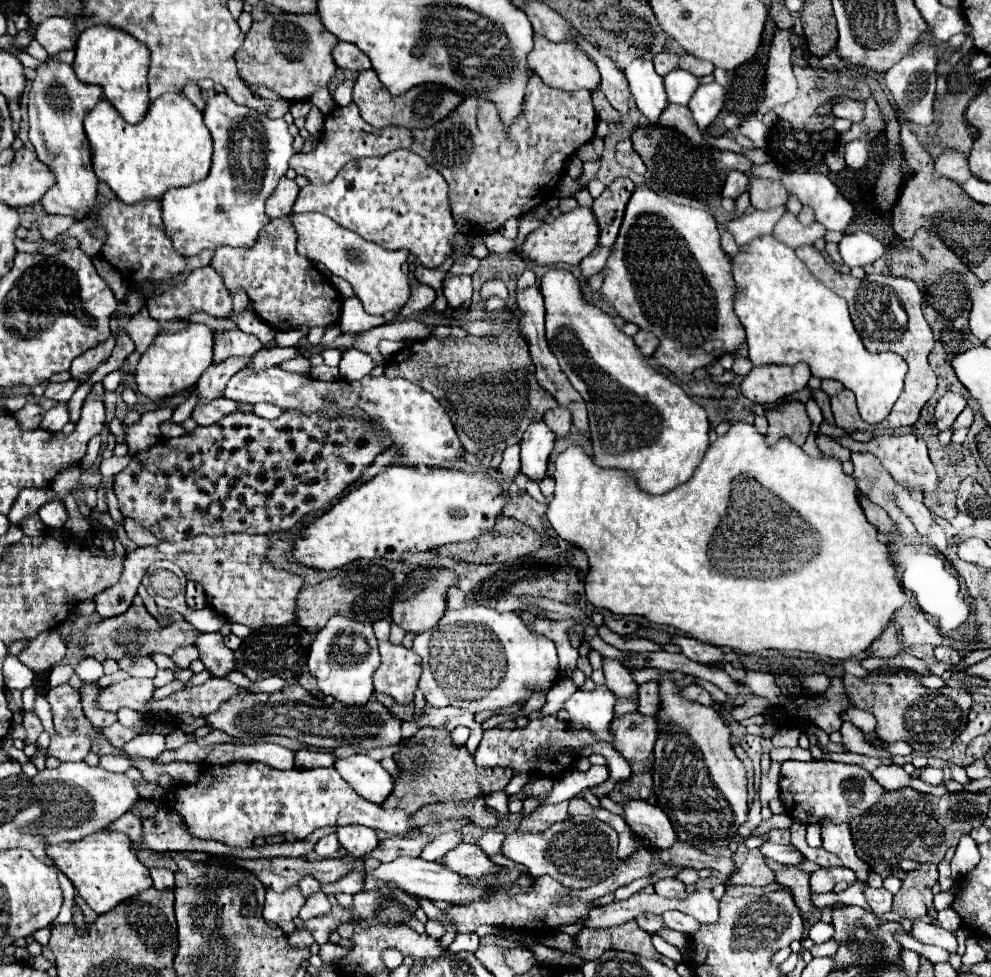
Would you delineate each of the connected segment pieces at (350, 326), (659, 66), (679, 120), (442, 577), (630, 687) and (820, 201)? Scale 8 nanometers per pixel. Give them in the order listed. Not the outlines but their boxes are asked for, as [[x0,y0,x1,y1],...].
[[338,296,390,333],[652,52,680,76],[660,104,704,144],[392,568,458,634],[602,658,638,698],[782,171,852,232]]

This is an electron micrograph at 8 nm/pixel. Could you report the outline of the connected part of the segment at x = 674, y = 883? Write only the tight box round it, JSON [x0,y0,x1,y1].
[654,878,686,898]

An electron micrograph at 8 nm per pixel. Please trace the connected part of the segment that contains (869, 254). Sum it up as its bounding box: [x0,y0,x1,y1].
[840,232,884,268]

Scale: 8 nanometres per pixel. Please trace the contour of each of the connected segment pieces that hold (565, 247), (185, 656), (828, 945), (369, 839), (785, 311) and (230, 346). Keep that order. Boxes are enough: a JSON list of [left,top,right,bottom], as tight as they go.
[[520,206,598,266],[170,646,198,668],[810,940,842,956],[338,824,378,858],[730,234,906,424],[214,328,262,362]]

